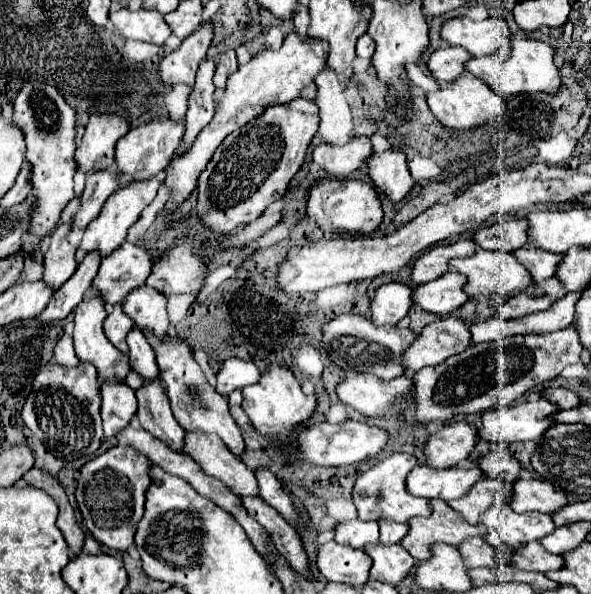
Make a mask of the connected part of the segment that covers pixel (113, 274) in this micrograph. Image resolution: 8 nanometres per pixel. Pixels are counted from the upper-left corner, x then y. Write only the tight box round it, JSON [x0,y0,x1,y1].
[94,241,152,303]

